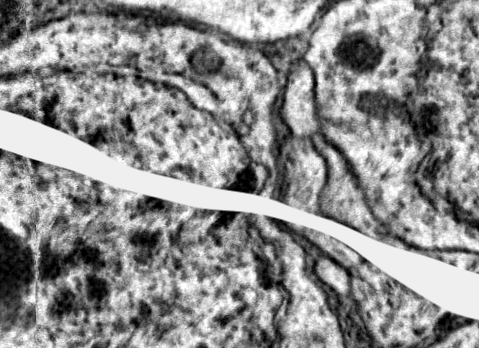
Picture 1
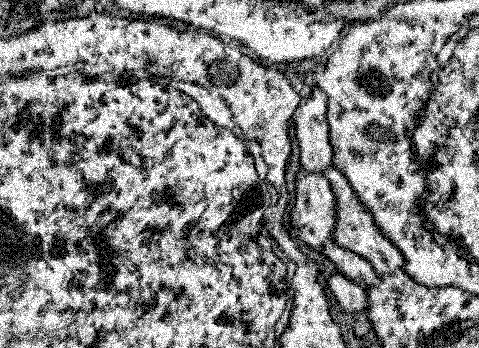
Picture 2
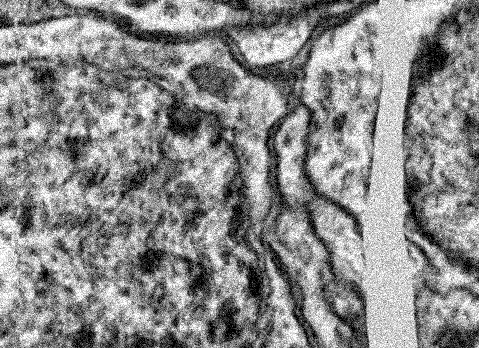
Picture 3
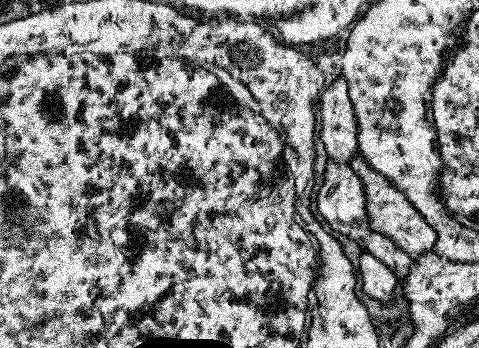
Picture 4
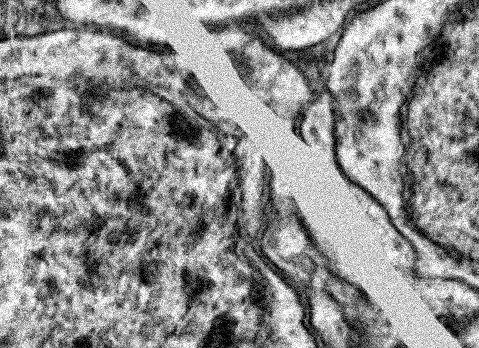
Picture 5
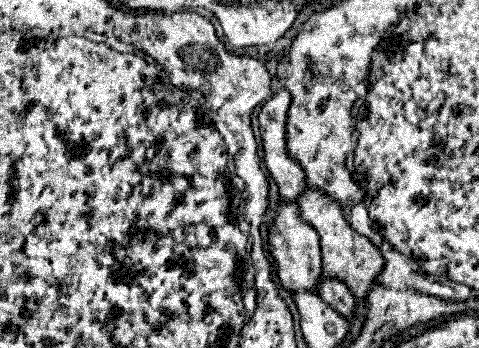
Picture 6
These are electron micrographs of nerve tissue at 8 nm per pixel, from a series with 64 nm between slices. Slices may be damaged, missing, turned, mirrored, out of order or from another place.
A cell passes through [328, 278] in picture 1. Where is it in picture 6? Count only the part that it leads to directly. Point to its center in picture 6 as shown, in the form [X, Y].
[323, 329]

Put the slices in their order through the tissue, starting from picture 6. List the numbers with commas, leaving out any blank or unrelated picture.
6, 3, 5, 4, 2, 1

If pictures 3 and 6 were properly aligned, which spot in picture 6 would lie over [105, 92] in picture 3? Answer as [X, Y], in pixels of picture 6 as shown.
[91, 65]

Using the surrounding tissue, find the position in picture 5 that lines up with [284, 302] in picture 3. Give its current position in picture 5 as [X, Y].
[291, 311]

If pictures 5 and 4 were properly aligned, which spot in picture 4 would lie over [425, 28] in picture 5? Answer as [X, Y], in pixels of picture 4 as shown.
[442, 16]

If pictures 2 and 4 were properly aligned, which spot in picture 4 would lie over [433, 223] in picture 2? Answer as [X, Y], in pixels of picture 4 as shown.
[457, 199]

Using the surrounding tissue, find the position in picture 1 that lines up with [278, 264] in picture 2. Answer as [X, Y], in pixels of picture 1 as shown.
[272, 257]

